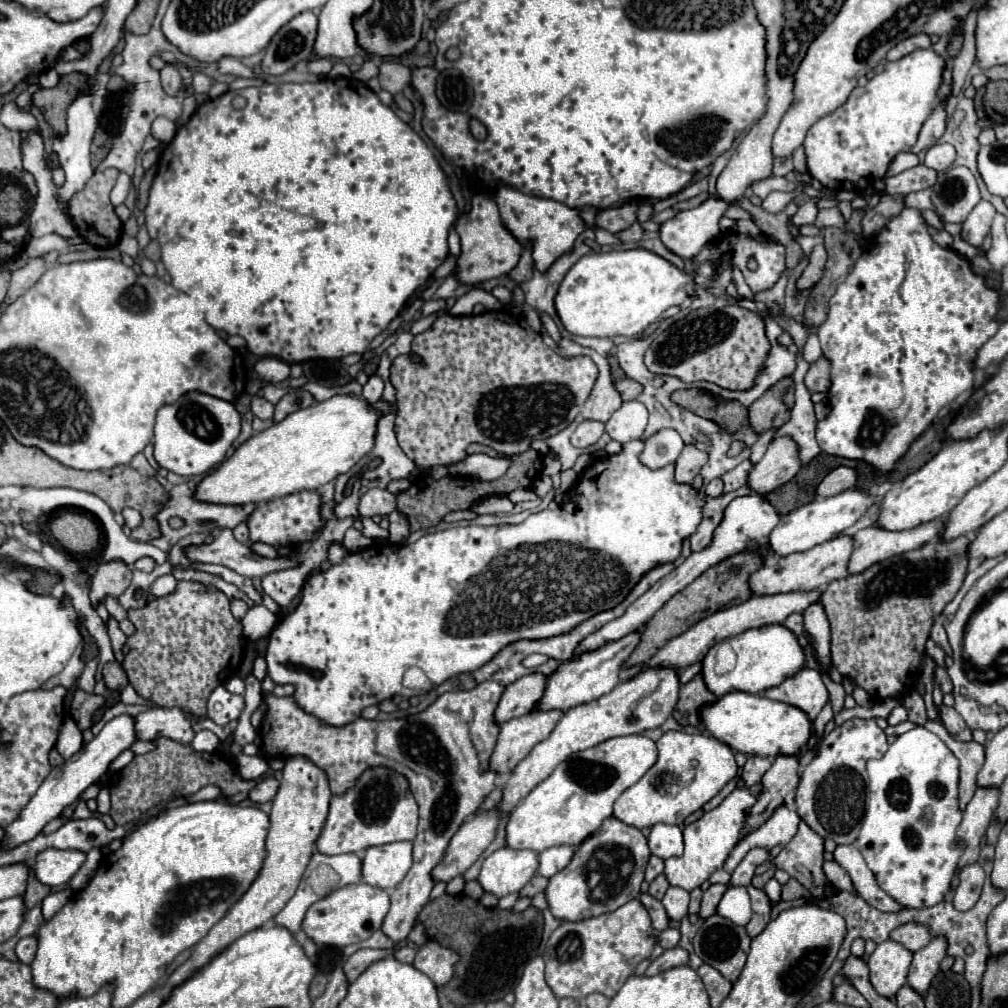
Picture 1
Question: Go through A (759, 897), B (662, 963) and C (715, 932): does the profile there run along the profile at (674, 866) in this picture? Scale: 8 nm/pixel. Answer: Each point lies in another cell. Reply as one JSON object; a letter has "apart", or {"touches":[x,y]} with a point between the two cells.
{"A":"apart","B":"apart","C":"apart"}

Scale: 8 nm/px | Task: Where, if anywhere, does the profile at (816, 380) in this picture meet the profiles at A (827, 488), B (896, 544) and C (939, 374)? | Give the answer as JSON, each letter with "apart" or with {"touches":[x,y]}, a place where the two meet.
{"A":"apart","B":"apart","C":{"touches":[830,373]}}

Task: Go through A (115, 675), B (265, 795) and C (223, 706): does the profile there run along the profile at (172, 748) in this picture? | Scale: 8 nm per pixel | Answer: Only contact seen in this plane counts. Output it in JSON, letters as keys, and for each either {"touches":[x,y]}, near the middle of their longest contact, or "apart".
{"A":"apart","B":{"touches":[250,790]},"C":"apart"}

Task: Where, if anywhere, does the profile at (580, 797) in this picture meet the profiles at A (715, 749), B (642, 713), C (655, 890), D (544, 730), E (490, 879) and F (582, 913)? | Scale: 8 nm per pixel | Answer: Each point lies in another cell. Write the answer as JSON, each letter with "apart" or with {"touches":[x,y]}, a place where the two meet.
{"A":{"touches":[639,779]},"B":{"touches":[567,758]},"C":"apart","D":"apart","E":{"touches":[521,849]},"F":{"touches":[594,832]}}

